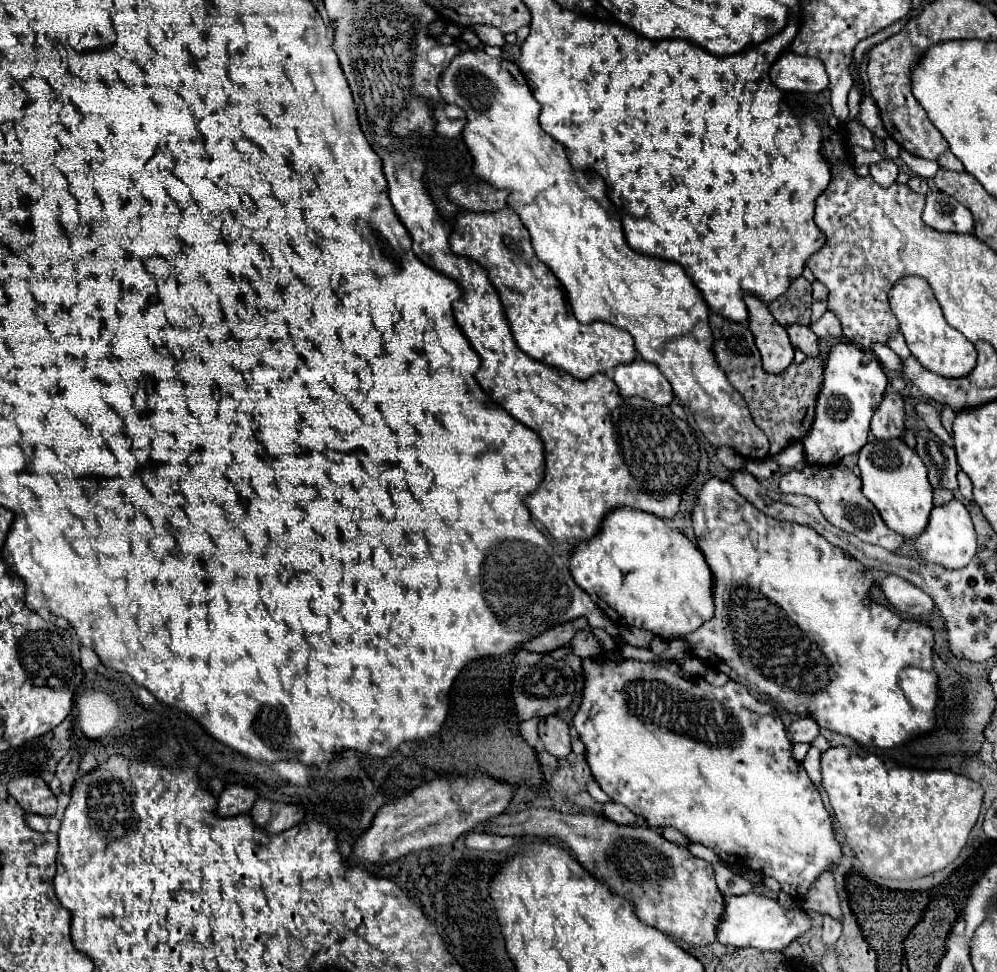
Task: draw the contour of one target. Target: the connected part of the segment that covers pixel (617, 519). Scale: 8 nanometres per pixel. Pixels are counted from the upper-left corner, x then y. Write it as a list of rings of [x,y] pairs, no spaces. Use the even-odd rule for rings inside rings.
[[[623,506],[613,508],[601,522],[597,536],[575,544],[575,550],[569,556],[569,568],[577,586],[585,590],[617,626],[635,626],[649,630],[659,638],[673,640],[673,636],[689,634],[713,616],[713,576],[701,550],[685,534],[671,530],[665,520],[649,512]]]

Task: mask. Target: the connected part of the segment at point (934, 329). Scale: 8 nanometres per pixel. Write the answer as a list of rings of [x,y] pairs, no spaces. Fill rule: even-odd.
[[[905,276],[895,282],[895,286],[889,290],[889,304],[899,320],[899,328],[907,340],[907,346],[911,354],[931,372],[941,374],[945,378],[957,378],[967,376],[975,368],[977,350],[975,346],[955,328],[947,324],[943,318],[943,312],[939,308],[939,302],[933,296],[933,290],[929,282],[921,276]]]

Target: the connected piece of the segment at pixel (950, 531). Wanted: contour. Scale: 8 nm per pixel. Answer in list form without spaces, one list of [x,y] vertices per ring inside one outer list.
[[[953,498],[945,506],[935,506],[929,516],[929,524],[923,530],[923,534],[917,536],[915,548],[921,548],[921,560],[925,562],[937,562],[943,568],[963,568],[969,564],[969,560],[975,556],[977,540],[975,540],[975,528],[971,524],[971,516],[961,500]]]

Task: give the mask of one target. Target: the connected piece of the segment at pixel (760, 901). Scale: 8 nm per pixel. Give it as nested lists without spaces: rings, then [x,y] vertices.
[[[747,892],[743,896],[725,896],[723,918],[717,926],[717,942],[737,948],[751,946],[757,950],[779,952],[785,950],[795,938],[805,934],[809,928],[811,928],[811,920],[801,908],[787,910],[773,898],[767,898],[757,892]]]

